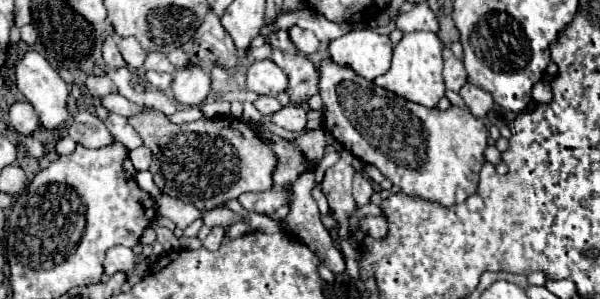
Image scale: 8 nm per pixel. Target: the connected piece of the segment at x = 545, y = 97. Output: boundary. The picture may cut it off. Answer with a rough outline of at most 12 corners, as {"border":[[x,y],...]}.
{"border":[[547,80],[533,86],[533,100],[549,104],[553,92]]}

